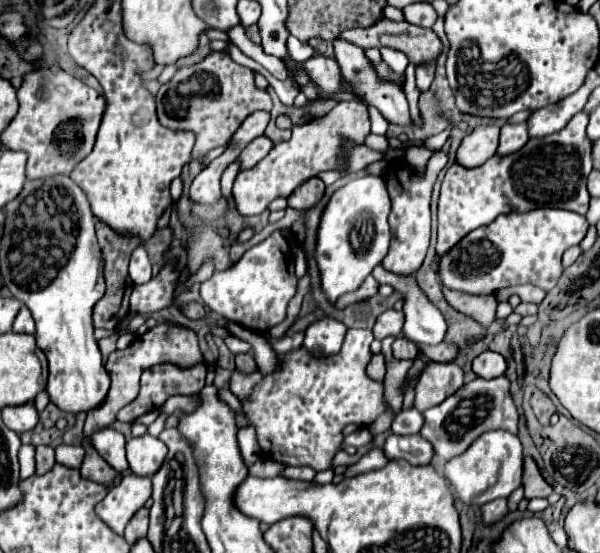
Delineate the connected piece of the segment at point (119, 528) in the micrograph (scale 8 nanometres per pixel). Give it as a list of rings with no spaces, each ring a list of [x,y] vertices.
[[[128,473],[122,477],[120,485],[96,505],[96,513],[114,533],[124,535],[126,523],[146,503],[150,493],[150,477],[138,477],[134,473]]]

